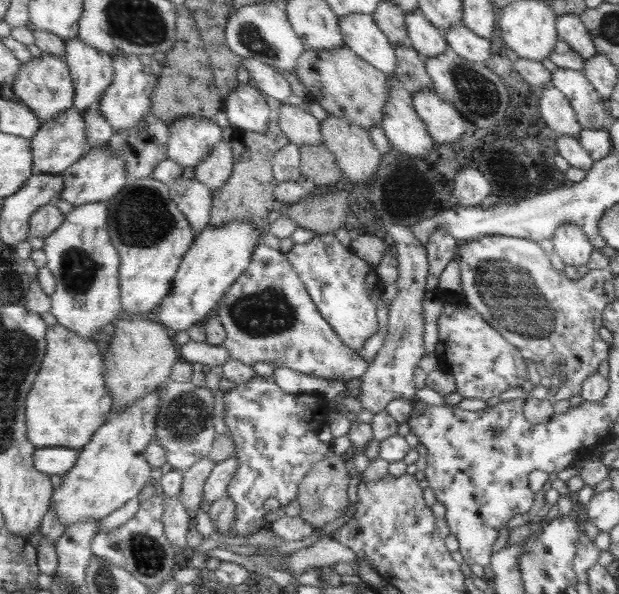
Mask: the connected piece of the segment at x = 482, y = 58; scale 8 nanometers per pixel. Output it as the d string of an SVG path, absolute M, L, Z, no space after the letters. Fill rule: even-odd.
M463 22L444 31L448 44L459 56L474 63L487 62L491 58L492 42L467 28Z

